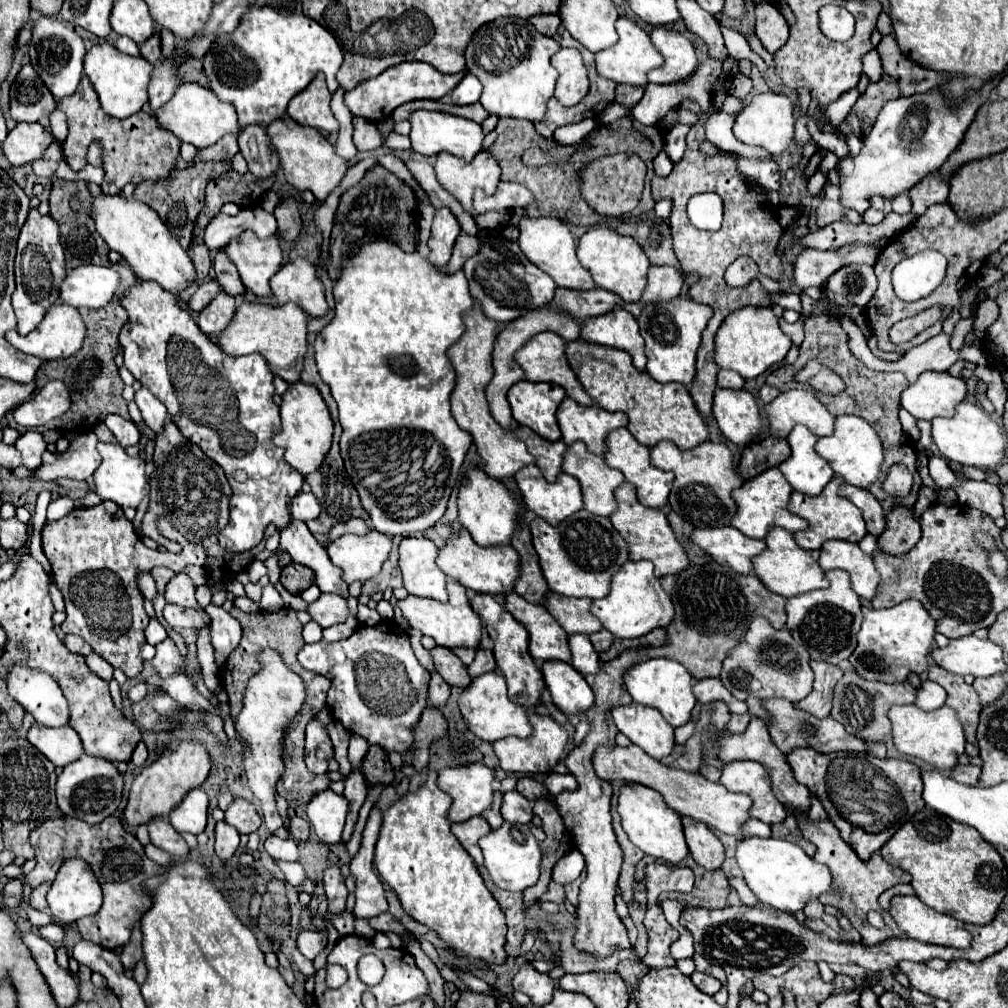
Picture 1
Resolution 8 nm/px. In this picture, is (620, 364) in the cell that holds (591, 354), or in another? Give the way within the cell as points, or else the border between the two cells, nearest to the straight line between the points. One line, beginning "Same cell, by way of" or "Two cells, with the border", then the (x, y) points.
Same cell, by way of (607, 357)

